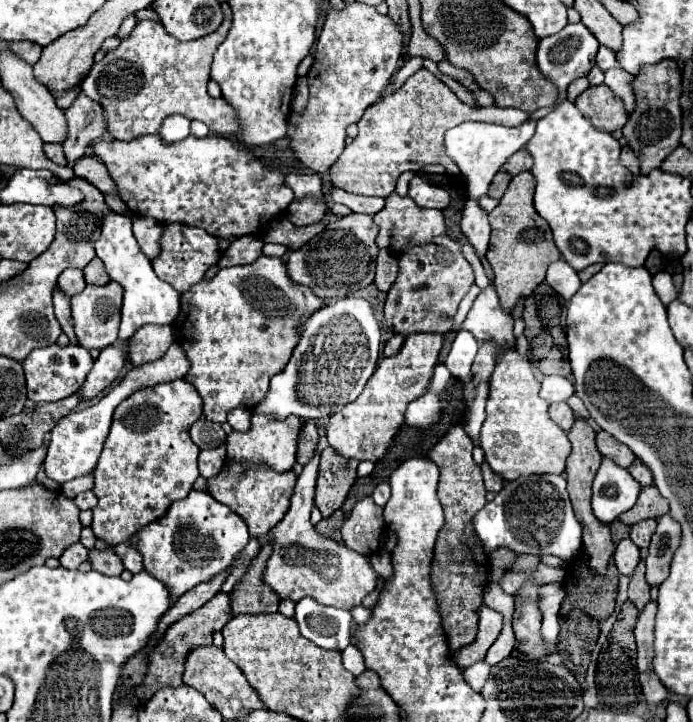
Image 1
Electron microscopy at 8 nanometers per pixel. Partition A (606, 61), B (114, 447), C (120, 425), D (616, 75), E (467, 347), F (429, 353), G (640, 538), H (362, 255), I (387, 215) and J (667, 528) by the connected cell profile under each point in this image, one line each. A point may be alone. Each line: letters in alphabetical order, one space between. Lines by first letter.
A
B C
D
E
F
G
H
I
J

